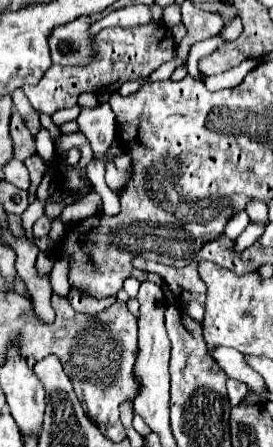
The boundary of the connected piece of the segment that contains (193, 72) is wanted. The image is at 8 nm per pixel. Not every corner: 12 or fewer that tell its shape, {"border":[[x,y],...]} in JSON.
{"border":[[217,35],[190,48],[187,70],[203,80],[197,61],[219,48],[225,40]]}

